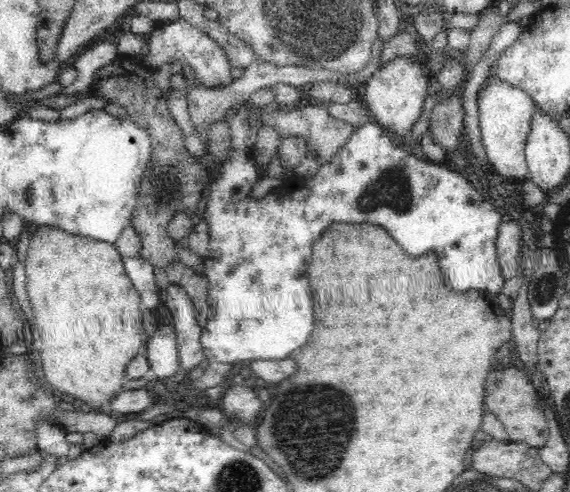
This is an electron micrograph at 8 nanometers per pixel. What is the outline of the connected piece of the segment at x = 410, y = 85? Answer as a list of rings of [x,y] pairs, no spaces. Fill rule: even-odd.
[[[396,55],[390,62],[384,63],[367,80],[364,85],[365,100],[370,106],[369,110],[376,116],[375,122],[381,126],[388,126],[391,133],[406,134],[412,130],[424,108],[428,94],[428,76],[424,75],[422,68],[404,55]]]

